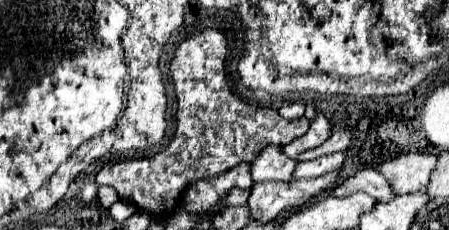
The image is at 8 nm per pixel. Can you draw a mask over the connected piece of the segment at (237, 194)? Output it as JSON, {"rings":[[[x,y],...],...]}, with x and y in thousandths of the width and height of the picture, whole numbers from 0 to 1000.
{"rings":[[[517,817],[512,843],[508,843],[499,870],[503,870],[503,887],[512,887],[512,896],[552,896],[552,852],[557,852],[557,826]]]}

